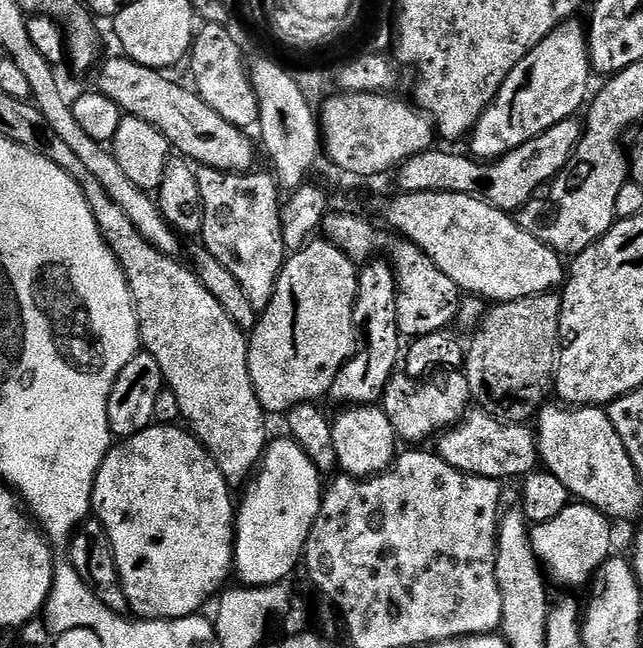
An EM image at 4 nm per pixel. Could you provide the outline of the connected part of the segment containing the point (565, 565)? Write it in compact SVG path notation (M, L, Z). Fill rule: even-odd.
M570 502L555 519L531 527L532 549L554 582L585 587L612 554L611 527L611 521L597 508L583 502Z

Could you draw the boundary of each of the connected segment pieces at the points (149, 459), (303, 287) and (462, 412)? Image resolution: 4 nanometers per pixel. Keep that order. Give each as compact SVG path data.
M156 424L143 428L109 451L94 482L92 512L106 530L120 575L120 589L137 617L167 622L197 615L203 609L200 607L228 584L228 576L230 580L234 572L237 510L231 491L214 458L180 426Z
M323 238L313 239L285 259L270 302L259 313L256 329L248 336L248 365L258 402L265 413L286 414L295 404L320 402L331 393L334 378L358 347L358 326L354 322L354 302L358 290L357 265L338 246Z
M404 370L397 371L390 378L382 397L382 407L386 418L390 418L390 426L394 426L397 437L401 441L409 440L409 445L420 446L423 440L431 441L437 434L457 425L464 419L473 403L470 394L468 380L460 370L440 370L437 376L429 375L423 382L418 382L414 377L410 377Z

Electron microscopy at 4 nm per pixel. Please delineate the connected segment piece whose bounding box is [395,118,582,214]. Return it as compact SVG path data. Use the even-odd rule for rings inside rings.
M573 118L550 126L538 138L522 142L518 150L498 157L497 160L483 162L471 155L459 156L456 152L436 152L429 150L410 157L400 165L395 173L400 192L457 192L470 194L486 201L490 206L509 214L519 213L543 189L551 184L563 168L572 159L582 135L582 124ZM541 187L541 188L540 188ZM540 188L540 190L539 190ZM537 191L537 192L536 192Z

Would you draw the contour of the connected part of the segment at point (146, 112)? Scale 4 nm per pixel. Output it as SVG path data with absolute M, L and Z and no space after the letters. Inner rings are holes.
M127 58L119 59L105 59L99 65L94 88L116 103L124 116L133 116L157 128L168 139L169 145L193 165L241 174L255 165L252 163L256 160L257 145L254 140L252 145L248 137L251 135L245 129L226 122L226 118L210 110L210 106L206 106L206 102L202 102L191 87L175 84L168 77L171 75Z

